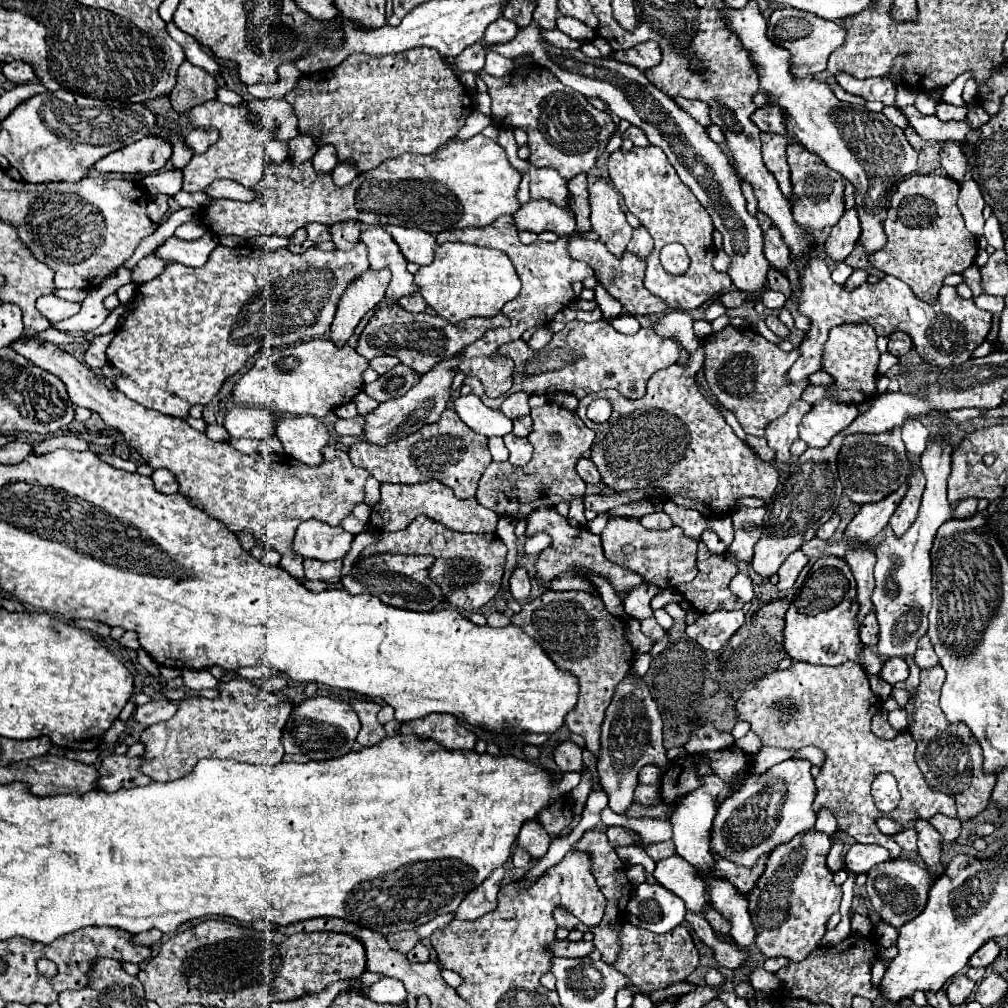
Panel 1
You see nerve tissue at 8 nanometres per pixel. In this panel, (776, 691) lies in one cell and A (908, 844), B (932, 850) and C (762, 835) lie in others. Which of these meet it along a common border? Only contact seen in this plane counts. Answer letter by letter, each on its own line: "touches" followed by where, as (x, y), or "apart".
A: touches (897, 843)
B: touches (921, 819)
C: touches (815, 795)

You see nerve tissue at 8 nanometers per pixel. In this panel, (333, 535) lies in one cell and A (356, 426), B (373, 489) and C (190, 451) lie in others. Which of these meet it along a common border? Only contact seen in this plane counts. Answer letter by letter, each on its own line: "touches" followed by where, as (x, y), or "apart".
A: apart
B: apart
C: touches (297, 528)

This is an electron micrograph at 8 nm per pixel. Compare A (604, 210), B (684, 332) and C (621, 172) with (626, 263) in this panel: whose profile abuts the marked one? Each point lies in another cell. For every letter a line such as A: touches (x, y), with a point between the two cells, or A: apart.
A: touches (611, 251)
B: touches (661, 316)
C: touches (650, 291)

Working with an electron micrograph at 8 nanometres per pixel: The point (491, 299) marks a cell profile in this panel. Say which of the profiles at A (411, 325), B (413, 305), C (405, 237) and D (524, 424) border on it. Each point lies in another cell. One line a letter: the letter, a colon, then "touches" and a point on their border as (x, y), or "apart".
A: touches (464, 319)
B: touches (423, 299)
C: touches (433, 257)
D: apart

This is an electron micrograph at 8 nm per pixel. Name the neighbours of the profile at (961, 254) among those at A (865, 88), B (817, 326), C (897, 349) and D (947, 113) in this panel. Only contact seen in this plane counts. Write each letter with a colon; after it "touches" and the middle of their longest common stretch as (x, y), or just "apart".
A: apart
B: touches (913, 291)
C: apart
D: apart

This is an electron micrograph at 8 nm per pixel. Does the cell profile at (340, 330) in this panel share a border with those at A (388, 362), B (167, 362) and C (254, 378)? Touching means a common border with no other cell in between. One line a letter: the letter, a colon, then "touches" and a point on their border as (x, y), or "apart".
A: apart
B: touches (341, 295)
C: touches (336, 343)

